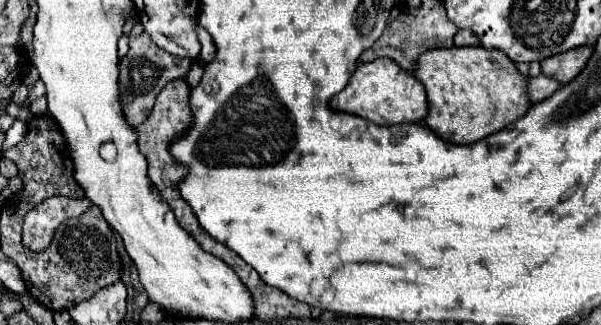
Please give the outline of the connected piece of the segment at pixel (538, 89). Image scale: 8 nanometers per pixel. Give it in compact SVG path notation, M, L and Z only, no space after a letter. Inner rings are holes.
M539 75L535 79L529 79L531 81L531 101L537 103L537 101L543 101L547 97L551 97L557 89L561 89L561 83L547 77L547 75Z

